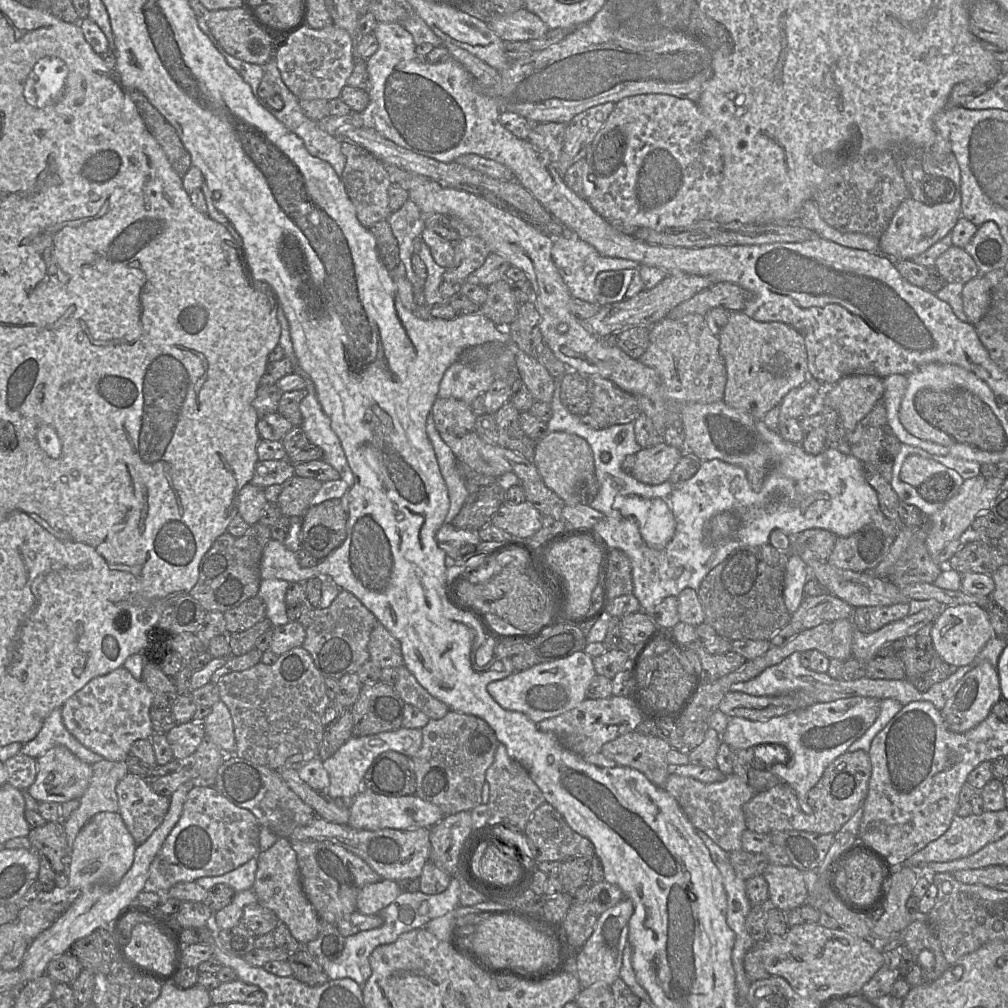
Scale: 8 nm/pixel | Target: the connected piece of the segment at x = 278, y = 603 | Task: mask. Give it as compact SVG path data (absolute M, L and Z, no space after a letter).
M261 579L258 596L262 598L266 606L266 618L268 618L272 627L282 626L287 624L289 618L287 616L287 605L285 601L286 591L289 586L289 582L281 579Z

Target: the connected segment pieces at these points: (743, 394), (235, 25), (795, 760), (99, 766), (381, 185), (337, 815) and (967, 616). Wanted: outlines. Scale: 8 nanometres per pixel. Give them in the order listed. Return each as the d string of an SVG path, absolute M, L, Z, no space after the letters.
M730 311L727 324L718 336L719 352L726 367L726 386L723 401L731 408L749 414L755 421L764 416L793 388L802 385L808 378L807 353L803 336L793 327L782 322L759 322L742 311Z
M240 7L210 11L208 28L216 44L239 60L263 66L274 57L275 43Z
M851 697L833 702L817 702L804 709L797 709L785 715L774 717L766 721L751 721L742 717L729 717L727 728L721 735L721 740L732 750L746 749L760 744L778 745L788 751L788 755L779 751L776 753L776 763L769 772L780 778L782 783L788 784L796 793L801 806L806 806L808 792L817 784L824 770L836 758L847 752L852 743L859 739L875 722L879 710L880 700L869 697Z
M104 759L92 764L91 768L92 776L86 791L80 797L79 807L62 822L69 855L77 834L94 815L119 810L116 785L128 773L126 762Z
M348 140L341 142L341 151L346 158L341 180L355 206L359 222L369 229L376 222L387 220L390 214L388 189L391 182L385 164L364 148Z
M278 769L285 783L307 804L317 816L326 821L347 825L350 812L344 799L333 799L327 791L316 791L304 782L295 769Z
M971 604L943 607L931 629L935 654L957 668L970 664L992 636L986 608Z

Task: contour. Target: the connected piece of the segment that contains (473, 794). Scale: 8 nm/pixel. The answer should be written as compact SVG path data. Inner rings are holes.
M450 711L441 719L429 722L421 729L422 745L412 757L416 775L416 795L425 801L440 807L444 815L453 815L461 811L471 811L481 803L482 786L486 781L487 769L494 761L499 741L491 726L483 719L455 711Z

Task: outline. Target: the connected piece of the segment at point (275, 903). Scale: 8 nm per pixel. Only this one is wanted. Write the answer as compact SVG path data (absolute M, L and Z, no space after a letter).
M278 838L269 849L258 853L252 889L256 894L257 903L272 910L302 946L317 937L319 917L303 891L297 856L288 838Z

